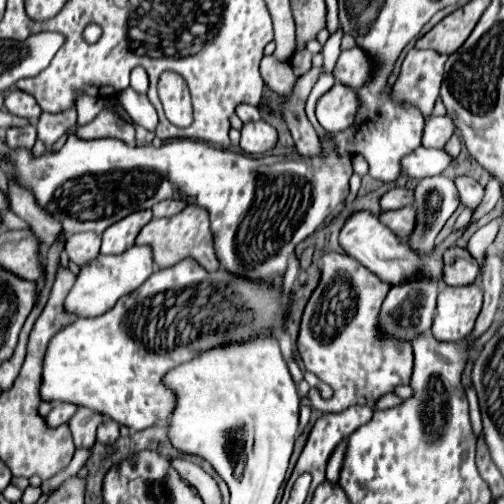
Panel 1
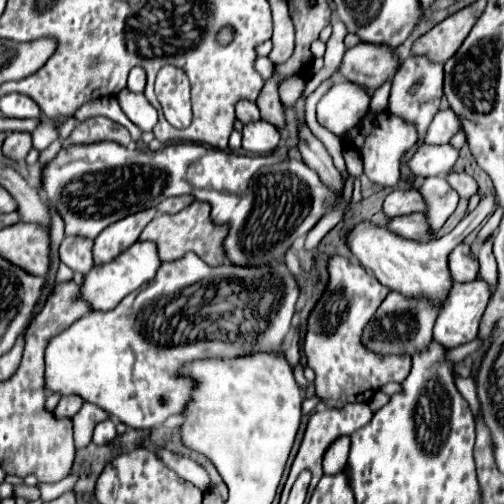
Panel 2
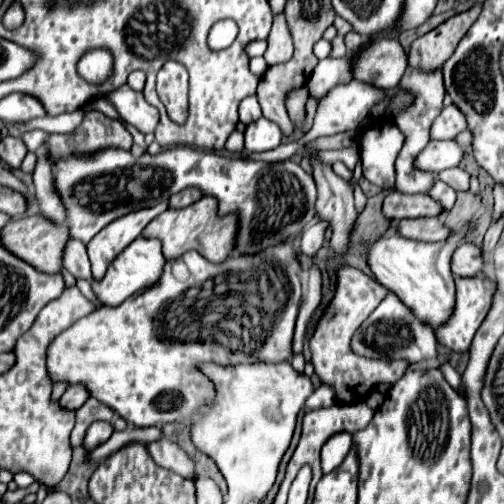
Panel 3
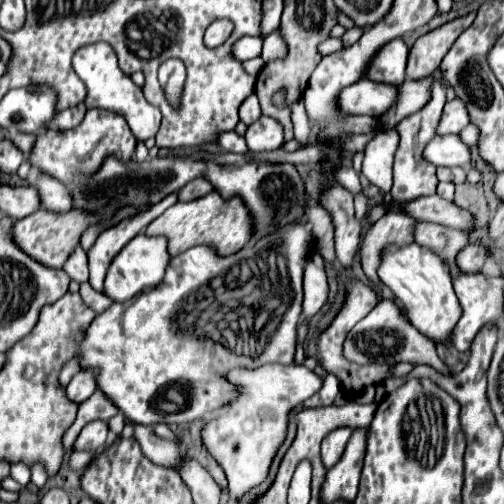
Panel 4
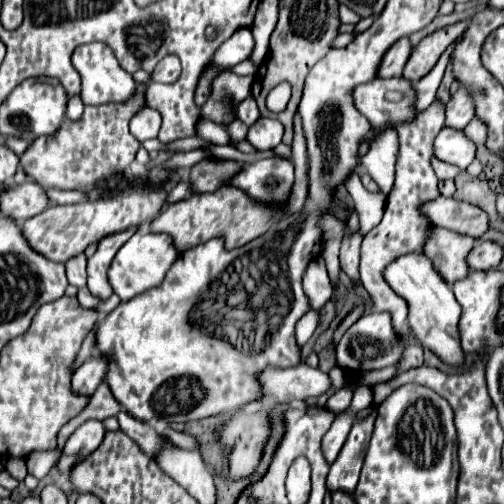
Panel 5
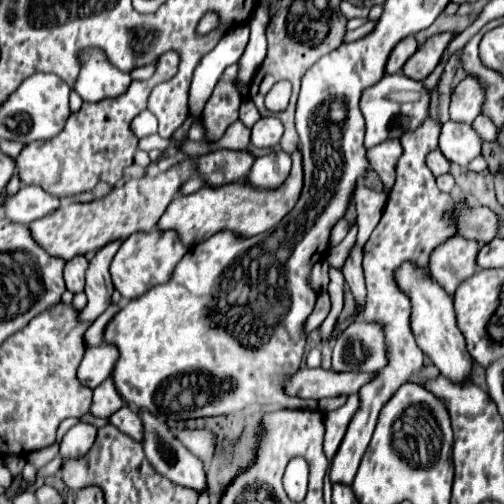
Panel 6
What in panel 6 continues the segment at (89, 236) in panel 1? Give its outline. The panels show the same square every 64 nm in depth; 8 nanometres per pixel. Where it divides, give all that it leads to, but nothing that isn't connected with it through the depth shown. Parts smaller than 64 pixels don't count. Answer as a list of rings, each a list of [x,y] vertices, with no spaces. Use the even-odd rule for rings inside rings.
[[[76,256],[72,260],[66,262],[64,268],[64,280],[66,280],[66,288],[74,294],[84,290],[84,272],[88,268],[88,260],[84,256]]]

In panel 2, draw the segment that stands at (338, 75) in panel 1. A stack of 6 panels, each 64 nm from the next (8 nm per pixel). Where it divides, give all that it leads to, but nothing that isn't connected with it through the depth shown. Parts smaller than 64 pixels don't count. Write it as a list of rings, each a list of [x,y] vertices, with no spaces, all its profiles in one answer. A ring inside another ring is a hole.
[[[364,42],[354,48],[348,48],[338,68],[338,74],[346,76],[346,80],[366,90],[380,88],[396,72],[398,58],[394,50],[390,50],[388,46],[374,46]]]

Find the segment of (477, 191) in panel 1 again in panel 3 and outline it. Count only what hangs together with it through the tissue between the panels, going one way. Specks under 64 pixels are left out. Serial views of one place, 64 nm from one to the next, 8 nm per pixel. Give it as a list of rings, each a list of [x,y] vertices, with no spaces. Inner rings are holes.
[[[450,168],[450,170],[440,172],[440,180],[444,180],[456,192],[466,192],[470,188],[470,174],[460,168]]]

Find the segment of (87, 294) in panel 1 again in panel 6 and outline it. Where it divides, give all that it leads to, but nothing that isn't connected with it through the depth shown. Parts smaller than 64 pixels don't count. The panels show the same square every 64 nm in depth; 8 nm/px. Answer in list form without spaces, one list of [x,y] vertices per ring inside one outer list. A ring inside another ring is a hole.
[[[172,230],[136,232],[124,240],[124,244],[120,246],[120,250],[116,252],[116,256],[110,264],[112,284],[122,294],[124,300],[132,300],[136,296],[142,296],[144,292],[148,292],[148,288],[168,282],[172,268],[182,260],[184,252],[188,252],[188,248],[178,242],[176,232],[172,232]]]

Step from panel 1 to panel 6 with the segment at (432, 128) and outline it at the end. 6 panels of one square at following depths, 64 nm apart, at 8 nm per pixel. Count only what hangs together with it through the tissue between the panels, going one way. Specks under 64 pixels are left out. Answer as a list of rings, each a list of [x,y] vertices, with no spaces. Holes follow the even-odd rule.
[[[466,76],[452,92],[450,120],[472,124],[472,120],[480,114],[480,104],[484,100],[482,94],[484,90],[480,88],[480,82]]]

